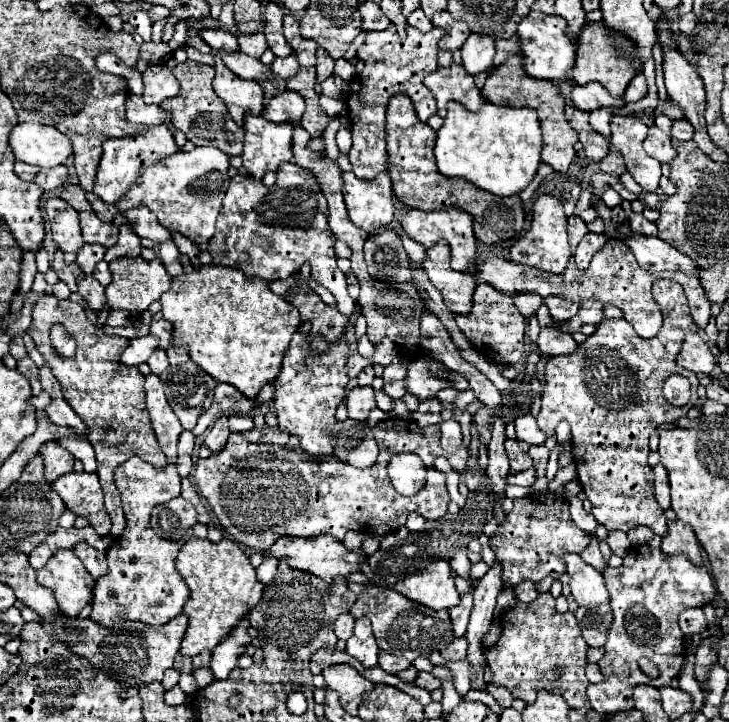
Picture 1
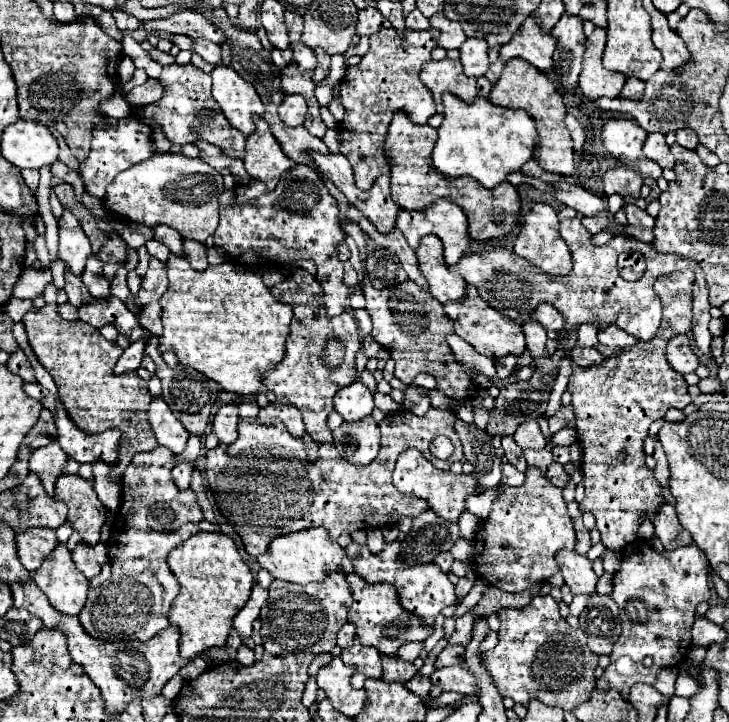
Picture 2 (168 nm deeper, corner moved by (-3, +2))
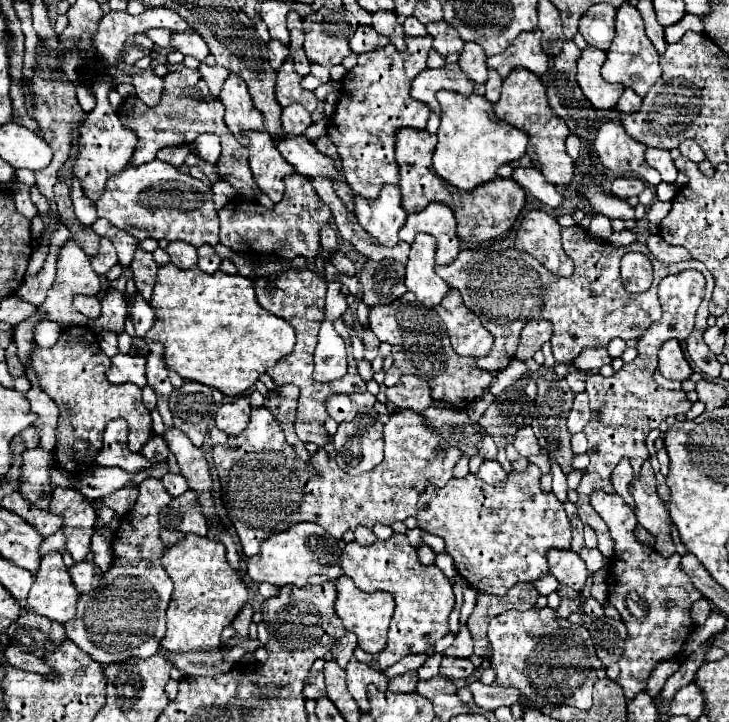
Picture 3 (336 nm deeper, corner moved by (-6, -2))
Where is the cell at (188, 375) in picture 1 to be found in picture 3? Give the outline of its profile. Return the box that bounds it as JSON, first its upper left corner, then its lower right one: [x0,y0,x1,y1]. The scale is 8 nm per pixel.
[169,381,217,447]

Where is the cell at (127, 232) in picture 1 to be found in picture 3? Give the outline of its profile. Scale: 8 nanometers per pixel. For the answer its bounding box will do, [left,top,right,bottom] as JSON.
[91,237,119,275]

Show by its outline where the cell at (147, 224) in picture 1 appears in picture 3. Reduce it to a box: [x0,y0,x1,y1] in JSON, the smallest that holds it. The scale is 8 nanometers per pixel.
[167,241,197,269]

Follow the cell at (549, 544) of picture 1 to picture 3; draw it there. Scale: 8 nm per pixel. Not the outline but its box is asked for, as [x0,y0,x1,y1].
[417,465,571,595]

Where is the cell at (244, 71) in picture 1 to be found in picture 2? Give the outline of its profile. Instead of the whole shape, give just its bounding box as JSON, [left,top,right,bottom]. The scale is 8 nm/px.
[192,39,220,65]

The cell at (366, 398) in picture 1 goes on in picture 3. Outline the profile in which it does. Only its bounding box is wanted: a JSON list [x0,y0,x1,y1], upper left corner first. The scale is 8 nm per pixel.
[327,393,377,423]

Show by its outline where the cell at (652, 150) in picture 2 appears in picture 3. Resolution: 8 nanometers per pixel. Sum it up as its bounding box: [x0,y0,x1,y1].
[645,147,677,183]

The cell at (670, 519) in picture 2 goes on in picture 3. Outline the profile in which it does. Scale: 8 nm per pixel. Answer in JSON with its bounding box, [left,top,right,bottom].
[629,459,675,557]

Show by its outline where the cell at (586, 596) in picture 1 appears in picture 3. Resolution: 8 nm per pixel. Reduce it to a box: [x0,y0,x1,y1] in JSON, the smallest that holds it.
[547,549,587,591]

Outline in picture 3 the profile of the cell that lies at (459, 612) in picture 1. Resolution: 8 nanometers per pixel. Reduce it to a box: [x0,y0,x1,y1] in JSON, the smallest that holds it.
[443,625,473,657]

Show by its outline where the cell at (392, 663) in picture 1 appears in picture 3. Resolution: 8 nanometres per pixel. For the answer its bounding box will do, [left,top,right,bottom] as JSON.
[389,671,417,693]

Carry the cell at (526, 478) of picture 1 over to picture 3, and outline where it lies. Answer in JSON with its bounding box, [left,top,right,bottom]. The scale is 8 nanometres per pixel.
[477,461,509,485]

